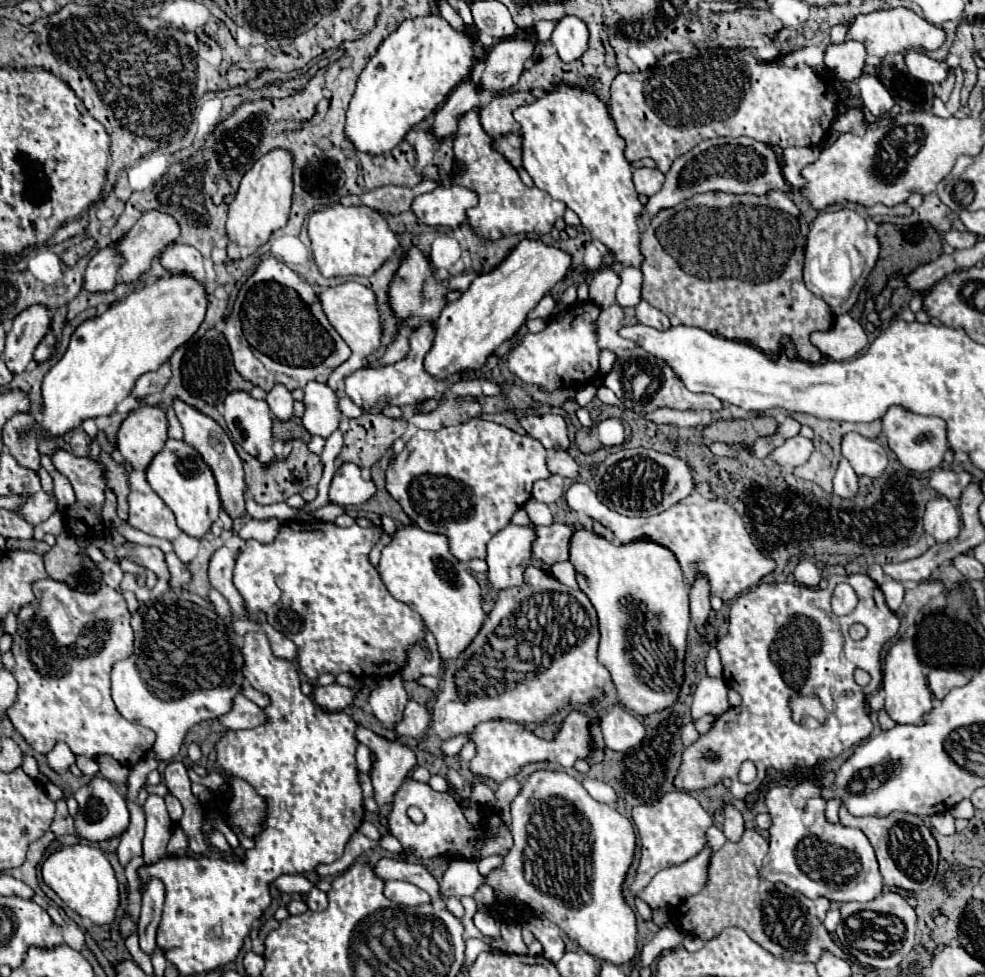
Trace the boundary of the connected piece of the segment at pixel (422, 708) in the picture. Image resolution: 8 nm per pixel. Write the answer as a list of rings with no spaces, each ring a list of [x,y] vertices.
[[[408,701],[406,711],[404,711],[404,719],[402,719],[402,723],[398,723],[396,733],[406,735],[406,737],[414,737],[416,741],[424,741],[428,725],[430,725],[430,713],[428,713],[426,705],[416,703],[416,701]]]

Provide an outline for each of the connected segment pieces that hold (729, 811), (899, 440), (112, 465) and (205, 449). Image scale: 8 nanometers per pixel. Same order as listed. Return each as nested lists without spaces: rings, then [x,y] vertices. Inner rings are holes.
[[[724,805],[724,817],[726,817],[726,821],[724,821],[722,831],[724,831],[726,839],[732,843],[740,841],[740,837],[744,833],[744,819],[742,819],[740,811],[734,809],[732,805]]]
[[[890,407],[886,415],[882,417],[882,429],[888,437],[890,449],[896,453],[898,461],[918,473],[930,471],[934,467],[940,467],[944,461],[944,453],[948,449],[946,439],[946,423],[938,417],[922,417],[922,415],[910,415],[910,411],[902,411],[902,407]]]
[[[100,455],[100,463],[106,467],[106,473],[104,473],[104,483],[116,493],[116,499],[118,499],[118,517],[126,521],[126,515],[128,515],[128,503],[126,503],[126,497],[130,493],[130,485],[128,485],[128,477],[124,473],[124,467],[118,465],[112,457],[108,455]]]
[[[180,399],[174,401],[174,411],[176,411],[176,417],[180,419],[180,423],[184,427],[184,441],[202,455],[204,463],[210,467],[210,471],[212,471],[212,475],[216,479],[218,495],[220,495],[220,501],[222,501],[222,509],[232,519],[246,517],[246,505],[244,505],[244,491],[246,491],[244,469],[242,469],[242,461],[240,461],[238,453],[234,451],[234,447],[230,443],[230,437],[224,433],[224,429],[216,421],[212,421],[206,415],[202,415],[200,411],[188,407]]]

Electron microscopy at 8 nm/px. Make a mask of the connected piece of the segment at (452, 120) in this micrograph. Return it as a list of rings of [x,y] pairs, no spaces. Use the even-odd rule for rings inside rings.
[[[462,81],[458,89],[446,99],[446,103],[436,111],[434,123],[430,125],[430,133],[438,139],[452,137],[458,129],[458,119],[462,119],[468,111],[472,111],[480,101],[480,93],[476,83]]]

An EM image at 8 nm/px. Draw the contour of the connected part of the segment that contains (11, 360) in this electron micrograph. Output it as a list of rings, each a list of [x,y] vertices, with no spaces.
[[[28,307],[12,323],[6,335],[4,363],[12,373],[22,373],[32,361],[32,353],[50,331],[50,311],[46,307]]]

